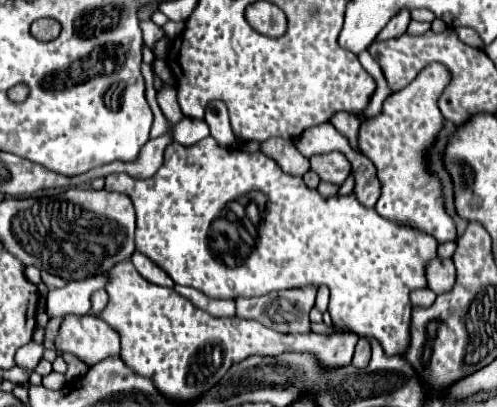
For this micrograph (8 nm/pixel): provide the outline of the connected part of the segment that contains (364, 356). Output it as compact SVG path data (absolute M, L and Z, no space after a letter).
M359 339L359 343L357 343L357 347L355 347L355 355L353 355L353 365L357 367L357 369L365 369L367 367L367 363L369 363L369 359L371 359L371 347L369 347L369 343L367 343L367 339Z

